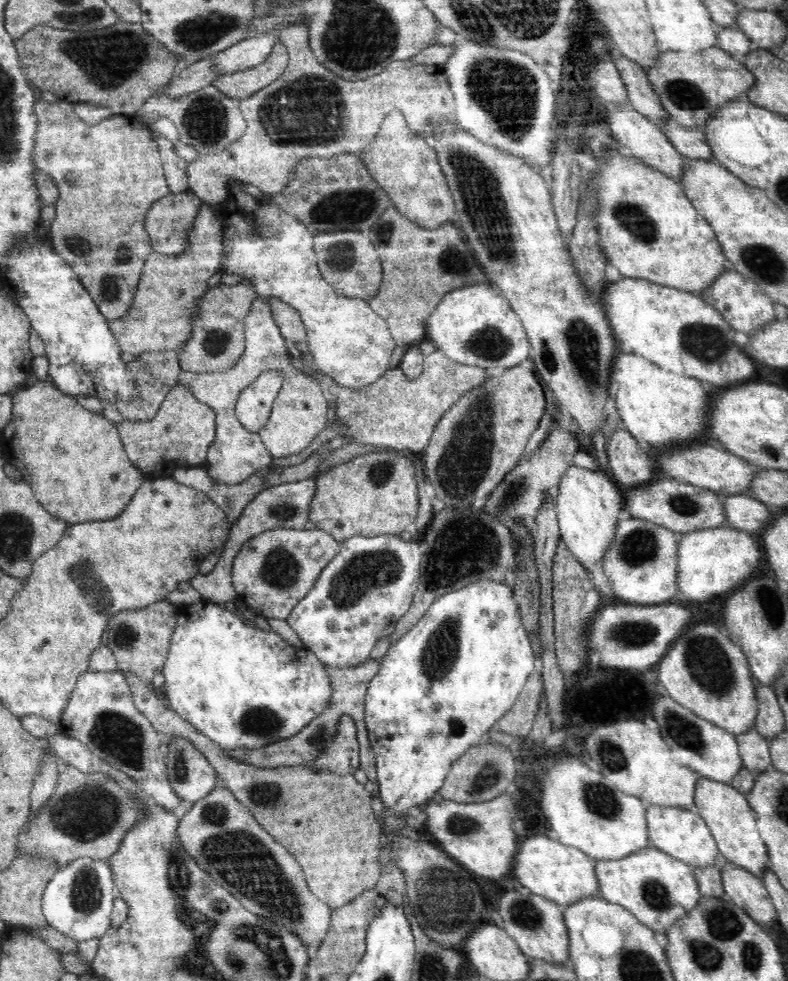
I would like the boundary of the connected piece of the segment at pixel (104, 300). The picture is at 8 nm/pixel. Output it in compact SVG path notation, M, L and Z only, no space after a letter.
M64 99L55 103L40 100L33 107L38 121L32 156L34 165L39 172L48 174L60 190L55 204L56 216L50 227L51 243L72 267L104 318L108 321L122 318L132 308L144 263L153 251L144 227L147 212L156 202L171 194L158 143L154 141L149 125L142 124L136 116L113 114L90 126L74 113L74 104Z

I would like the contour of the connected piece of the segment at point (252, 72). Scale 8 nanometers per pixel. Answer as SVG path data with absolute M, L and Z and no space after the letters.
M278 38L264 62L248 70L234 72L234 74L218 75L213 85L228 98L244 100L280 78L288 66L289 60L288 49Z

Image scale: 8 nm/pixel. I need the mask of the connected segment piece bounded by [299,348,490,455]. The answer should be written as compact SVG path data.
M304 348L300 371L314 377L320 383L324 398L328 399L328 406L335 405L334 420L340 420L347 426L340 435L353 438L349 439L348 444L372 446L375 449L392 448L422 455L429 446L432 432L440 418L464 394L468 394L468 390L484 384L484 380L490 375L487 369L448 360L444 353L437 350L424 358L423 372L418 378L406 378L400 368L388 369L372 385L356 391L338 385L332 377L316 370L314 365L303 364L305 353L308 353L308 350Z

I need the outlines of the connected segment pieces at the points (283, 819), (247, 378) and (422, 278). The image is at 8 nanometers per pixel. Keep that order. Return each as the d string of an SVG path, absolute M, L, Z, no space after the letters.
M125 674L131 689L134 703L141 714L154 725L162 741L177 736L191 742L214 767L223 785L234 793L239 803L242 803L268 831L272 838L286 846L294 858L300 862L306 874L306 882L316 898L326 902L330 908L340 908L360 896L364 890L374 888L383 873L379 865L378 856L381 849L381 821L378 821L374 807L372 807L372 790L366 785L359 784L352 774L340 776L329 771L312 771L308 766L260 768L244 763L230 755L216 742L198 732L196 727L184 721L174 710L168 707L165 699L158 698L150 684L140 681L132 674Z
M257 298L252 304L250 313L244 320L244 334L244 354L231 369L200 373L181 371L176 382L176 384L186 385L202 404L207 404L215 412L215 439L212 446L208 448L204 466L208 468L208 475L212 477L212 481L228 485L235 485L250 478L262 467L266 468L270 465L273 459L264 447L263 440L258 433L246 430L238 420L235 406L239 394L266 370L285 371L293 364L288 347L286 347L286 340L276 324L271 307L266 300Z
M394 206L384 210L374 223L368 234L372 234L372 242L378 249L383 279L369 306L384 318L397 343L418 344L425 339L426 318L444 294L484 282L487 275L465 241L459 224L449 221L437 230L427 230L409 221Z

